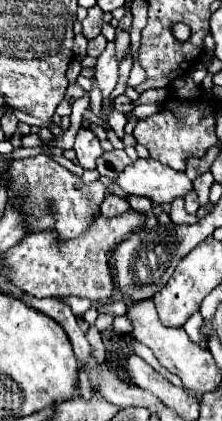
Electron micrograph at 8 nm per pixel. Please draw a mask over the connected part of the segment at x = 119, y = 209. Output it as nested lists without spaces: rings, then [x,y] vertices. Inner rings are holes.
[[[109,193],[105,195],[105,199],[101,203],[101,215],[105,215],[105,217],[115,217],[115,215],[121,215],[129,209],[131,209],[131,205],[127,199],[119,199],[119,197],[109,195]]]

